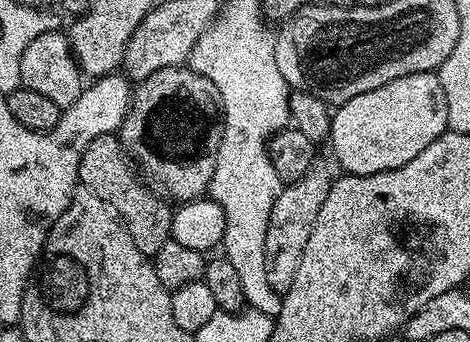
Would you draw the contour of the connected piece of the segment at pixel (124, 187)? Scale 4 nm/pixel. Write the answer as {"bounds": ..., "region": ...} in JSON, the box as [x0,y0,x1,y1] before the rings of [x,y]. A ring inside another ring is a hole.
{"bounds":[78,134,175,258],"region":[[[115,134],[100,135],[92,139],[88,147],[84,147],[84,155],[78,168],[78,180],[84,188],[92,191],[92,195],[100,195],[109,203],[110,208],[121,219],[128,235],[132,235],[132,243],[140,247],[144,256],[154,258],[156,251],[160,251],[160,247],[164,247],[164,243],[171,240],[170,232],[175,212],[171,202],[139,177],[122,147],[122,142]]]}

